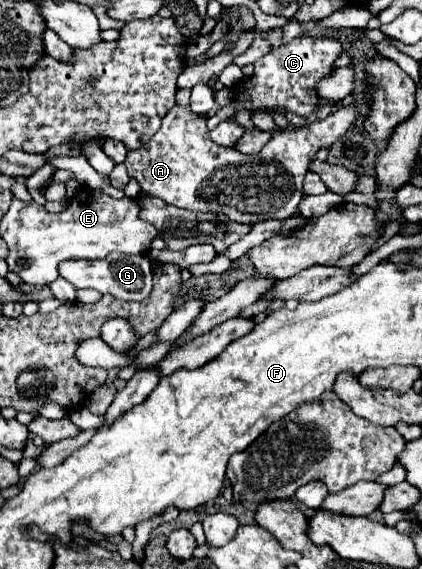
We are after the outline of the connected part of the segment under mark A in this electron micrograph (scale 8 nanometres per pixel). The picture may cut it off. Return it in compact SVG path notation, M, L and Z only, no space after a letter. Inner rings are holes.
M356 103L340 107L326 119L314 121L306 127L278 131L272 135L262 155L244 155L240 151L218 147L208 135L206 121L190 109L176 105L166 113L162 127L144 147L128 151L124 165L128 175L134 177L142 191L152 197L188 211L222 213L232 221L256 225L296 213L302 199L302 179L314 163L316 153L320 149L330 149L352 127L356 117Z

